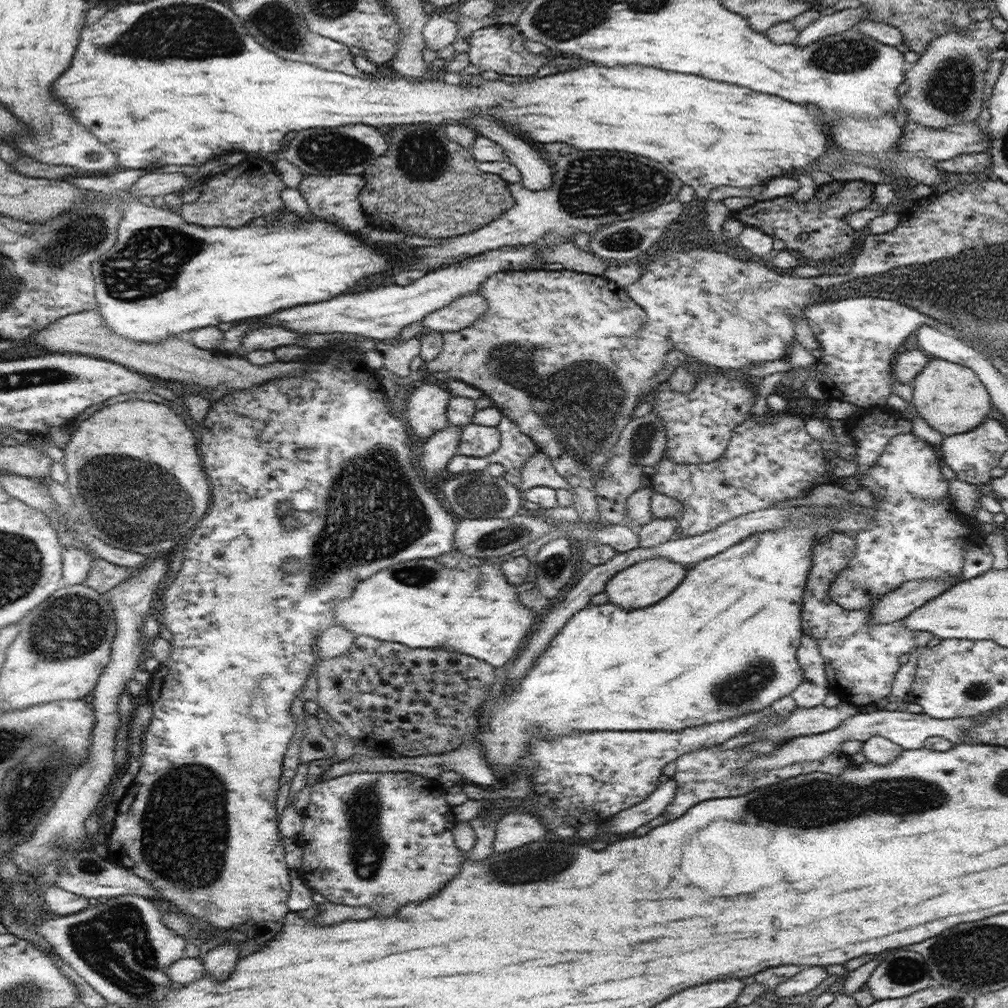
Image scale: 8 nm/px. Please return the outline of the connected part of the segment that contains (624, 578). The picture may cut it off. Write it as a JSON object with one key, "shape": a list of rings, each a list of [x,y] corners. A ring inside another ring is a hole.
{"shape":[[[651,558],[643,560],[636,564],[630,565],[628,568],[617,572],[605,586],[605,593],[608,596],[609,602],[617,604],[626,610],[635,610],[652,606],[659,600],[666,598],[669,594],[685,580],[686,573],[689,568],[668,560],[667,558]]]}

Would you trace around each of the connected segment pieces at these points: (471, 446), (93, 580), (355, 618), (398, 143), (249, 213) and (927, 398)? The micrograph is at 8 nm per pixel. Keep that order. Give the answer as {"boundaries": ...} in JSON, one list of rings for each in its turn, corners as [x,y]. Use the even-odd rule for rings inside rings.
{"boundaries":[[[[474,422],[461,430],[458,452],[466,456],[482,458],[501,447],[501,432],[493,426],[482,426]]],[[[96,557],[93,559],[92,568],[84,583],[92,590],[104,595],[108,594],[109,590],[116,587],[117,584],[130,579],[135,572],[136,570],[133,568],[118,566]]],[[[434,558],[409,560],[395,564],[394,568],[386,568],[386,570],[382,569],[382,572],[376,572],[374,576],[370,576],[370,580],[362,580],[362,582],[356,586],[354,594],[350,596],[350,600],[344,600],[344,602],[340,602],[340,604],[336,602],[333,611],[335,616],[334,623],[340,624],[346,630],[349,630],[354,638],[362,635],[373,636],[378,640],[385,640],[386,642],[399,642],[410,648],[441,648],[450,651],[458,651],[470,656],[475,656],[476,658],[491,664],[495,668],[502,668],[499,672],[503,672],[504,668],[511,664],[515,658],[515,650],[518,648],[520,642],[525,640],[526,636],[528,636],[528,632],[530,632],[530,628],[532,628],[532,625],[535,623],[534,620],[536,620],[536,616],[538,615],[538,612],[532,613],[530,609],[526,609],[526,607],[518,601],[515,585],[512,585],[509,580],[506,580],[500,563],[494,560],[485,561],[480,567],[468,566],[467,570],[462,570],[456,566],[454,568],[448,568],[445,564],[440,564]]],[[[422,123],[382,128],[388,150],[362,174],[365,183],[359,199],[368,224],[382,230],[410,230],[418,236],[447,239],[484,228],[515,205],[509,183],[498,174],[480,171],[471,151],[447,137],[446,127],[442,123]]],[[[261,156],[251,157],[250,160],[240,161],[234,168],[223,171],[214,177],[209,176],[202,185],[201,195],[193,203],[183,203],[180,216],[190,224],[202,226],[228,226],[240,228],[250,220],[258,218],[260,214],[280,214],[287,211],[281,197],[286,187],[279,172],[272,162]]],[[[930,357],[925,367],[913,380],[913,385],[912,403],[919,416],[946,437],[976,428],[988,418],[990,408],[993,407],[988,390],[971,368],[944,359]]]]}

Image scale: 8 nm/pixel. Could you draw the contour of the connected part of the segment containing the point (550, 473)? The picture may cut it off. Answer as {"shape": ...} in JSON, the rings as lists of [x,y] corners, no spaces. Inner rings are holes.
{"shape":[[[540,450],[536,451],[522,467],[521,483],[519,484],[522,494],[534,486],[549,486],[558,490],[565,488],[570,490],[568,481],[562,478],[551,463],[551,458]]]}

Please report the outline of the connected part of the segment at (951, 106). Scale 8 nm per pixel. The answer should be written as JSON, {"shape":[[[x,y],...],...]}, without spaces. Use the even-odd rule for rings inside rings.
{"shape":[[[990,19],[975,21],[968,25],[966,34],[962,35],[958,29],[935,38],[929,45],[926,54],[909,66],[905,74],[905,82],[909,89],[901,96],[901,104],[907,110],[907,120],[913,120],[922,126],[945,128],[961,122],[972,122],[982,112],[982,98],[984,96],[984,74],[988,70],[988,51],[1000,48],[1005,40],[1004,33],[998,30]]]}

